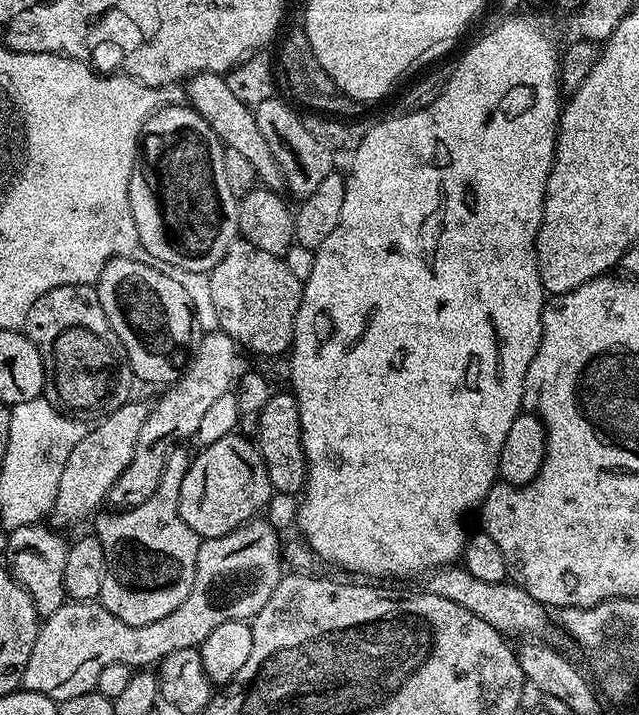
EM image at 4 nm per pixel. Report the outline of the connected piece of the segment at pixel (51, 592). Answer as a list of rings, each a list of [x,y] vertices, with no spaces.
[[[41,522],[30,526],[18,526],[8,533],[8,549],[6,551],[6,567],[12,577],[20,583],[36,603],[36,610],[41,617],[54,614],[66,602],[64,594],[64,571],[66,570],[66,554],[69,541],[63,540],[55,527],[47,528]]]

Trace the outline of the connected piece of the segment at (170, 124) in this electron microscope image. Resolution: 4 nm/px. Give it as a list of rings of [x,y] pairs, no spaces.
[[[184,104],[157,108],[142,126],[138,149],[142,163],[130,175],[130,210],[134,214],[134,226],[138,226],[140,244],[149,257],[153,256],[153,261],[161,260],[156,262],[169,264],[164,266],[180,272],[208,274],[237,239],[240,206],[226,182],[224,149],[210,125],[191,106]]]

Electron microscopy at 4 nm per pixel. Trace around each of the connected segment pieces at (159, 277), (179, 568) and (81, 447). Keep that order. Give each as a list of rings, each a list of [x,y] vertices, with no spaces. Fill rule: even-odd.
[[[113,256],[110,262],[106,262],[94,287],[98,294],[98,302],[102,302],[102,310],[106,310],[106,318],[110,326],[114,326],[114,334],[118,334],[126,350],[133,377],[137,381],[145,380],[148,384],[172,386],[179,381],[182,375],[181,369],[185,367],[190,356],[190,345],[193,343],[192,328],[194,332],[192,301],[188,298],[188,290],[182,287],[175,275],[151,263],[143,264],[144,262],[143,259],[131,256]]]
[[[161,490],[137,508],[116,511],[120,512],[108,512],[105,516],[95,517],[94,534],[102,542],[102,550],[111,571],[112,568],[116,571],[116,580],[105,579],[98,602],[106,610],[110,610],[114,618],[122,618],[122,622],[130,626],[146,626],[150,622],[158,622],[158,618],[166,618],[166,614],[174,614],[174,610],[178,610],[178,606],[186,602],[190,586],[194,586],[201,537],[190,530],[186,522],[182,522],[171,491],[168,493],[167,490]]]
[[[129,399],[127,404],[107,413],[93,428],[85,431],[82,442],[74,446],[70,459],[66,461],[66,470],[58,482],[58,494],[54,509],[55,523],[80,524],[88,515],[97,511],[96,507],[115,489],[118,478],[130,466],[134,458],[134,446],[138,442],[138,432],[146,422],[150,408],[146,403]],[[93,511],[93,512],[92,512]],[[92,512],[92,513],[91,513]],[[60,523],[60,524],[59,524]]]

